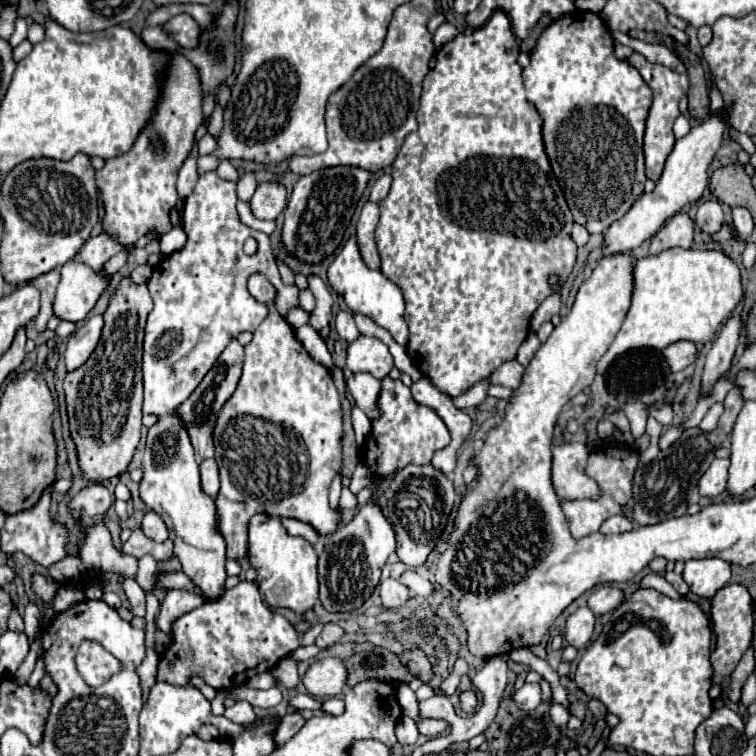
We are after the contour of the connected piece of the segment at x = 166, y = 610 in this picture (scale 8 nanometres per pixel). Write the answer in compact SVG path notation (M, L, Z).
M168 589L166 597L162 601L160 613L156 617L156 627L162 633L168 633L172 627L172 621L178 619L178 615L184 615L186 611L192 611L196 607L200 607L204 603L204 599L188 589Z

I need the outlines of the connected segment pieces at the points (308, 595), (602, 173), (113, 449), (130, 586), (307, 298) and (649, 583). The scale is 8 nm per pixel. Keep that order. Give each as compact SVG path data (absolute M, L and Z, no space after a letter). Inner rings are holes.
M258 513L250 519L250 525L248 525L248 559L250 559L250 565L258 571L256 583L264 595L264 601L270 607L288 607L288 609L296 611L298 615L302 615L304 611L314 607L314 603L318 600L318 555L314 551L314 547L304 537L290 535L286 531L286 527L282 525L280 517L268 517L266 513Z
M580 9L556 19L544 29L536 47L530 51L530 65L524 69L524 87L526 97L544 119L546 153L574 221L590 233L604 233L644 193L642 137L652 99L650 89L634 67L614 57L614 41L606 23L596 13Z
M122 277L118 287L114 289L108 309L104 313L104 329L102 329L102 345L96 347L96 361L86 361L82 367L66 373L64 393L70 415L70 431L72 439L78 447L78 461L84 477L96 479L98 483L108 481L122 471L128 469L134 449L140 441L140 417L142 417L142 341L144 341L144 325L146 317L152 311L152 297L148 287L132 283L130 277Z
M124 579L122 587L124 587L124 593L132 605L132 613L142 617L146 613L146 595L144 595L142 587L136 583L136 579Z
M302 289L300 291L300 307L306 311L306 313L312 313L314 307L316 307L316 299L312 295L310 289Z
M650 573L643 577L640 582L640 588L653 588L656 589L656 591L662 591L664 595L668 595L670 599L684 599L684 595L680 595L662 575L659 575L658 573Z

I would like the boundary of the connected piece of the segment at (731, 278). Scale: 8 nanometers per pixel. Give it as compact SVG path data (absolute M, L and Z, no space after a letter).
M674 247L660 255L638 259L634 267L634 295L630 311L612 347L598 362L597 373L603 375L616 355L634 347L664 349L682 339L702 345L712 341L742 297L744 289L740 269L722 251L684 251Z

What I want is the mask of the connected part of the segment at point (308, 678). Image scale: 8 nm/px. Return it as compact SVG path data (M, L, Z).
M326 657L314 661L302 681L310 695L324 699L340 695L346 687L346 679L348 679L348 669L344 667L344 663L336 657Z

